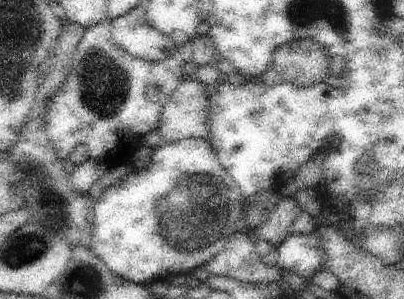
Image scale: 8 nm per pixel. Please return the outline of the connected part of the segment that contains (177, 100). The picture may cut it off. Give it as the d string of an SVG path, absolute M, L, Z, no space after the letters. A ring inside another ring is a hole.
M184 76L180 86L172 93L165 104L158 132L166 142L175 143L182 139L198 137L209 140L210 134L210 105L209 97L204 93L202 83L192 77Z

